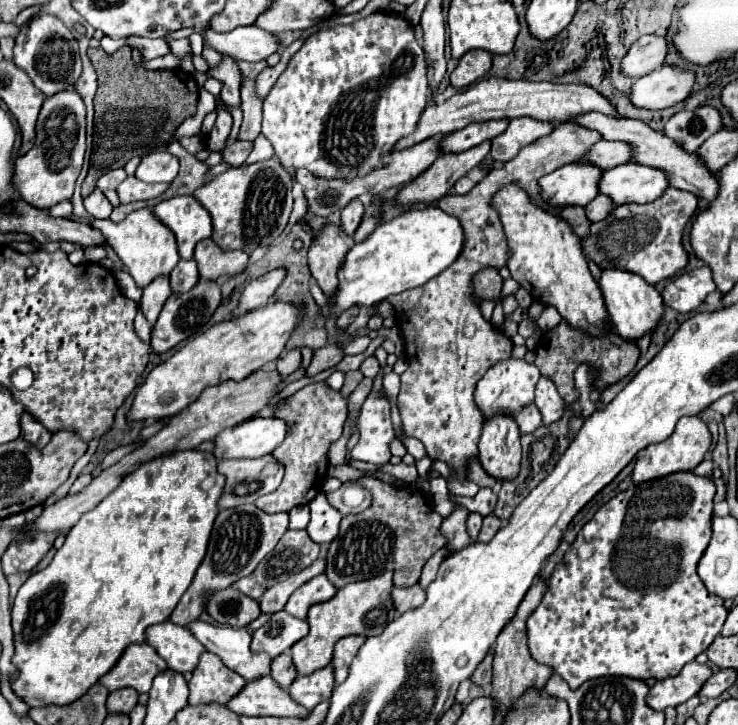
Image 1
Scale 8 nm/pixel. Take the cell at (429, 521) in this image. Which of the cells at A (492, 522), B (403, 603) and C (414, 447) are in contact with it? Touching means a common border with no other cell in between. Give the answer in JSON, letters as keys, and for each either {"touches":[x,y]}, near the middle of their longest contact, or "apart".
{"A":"apart","B":{"touches":[405,587]},"C":"apart"}

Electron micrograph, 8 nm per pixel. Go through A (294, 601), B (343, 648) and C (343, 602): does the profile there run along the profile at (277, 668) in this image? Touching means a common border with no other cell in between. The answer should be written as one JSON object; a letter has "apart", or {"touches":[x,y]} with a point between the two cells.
{"A":"apart","B":"apart","C":{"touches":[292,663]}}

